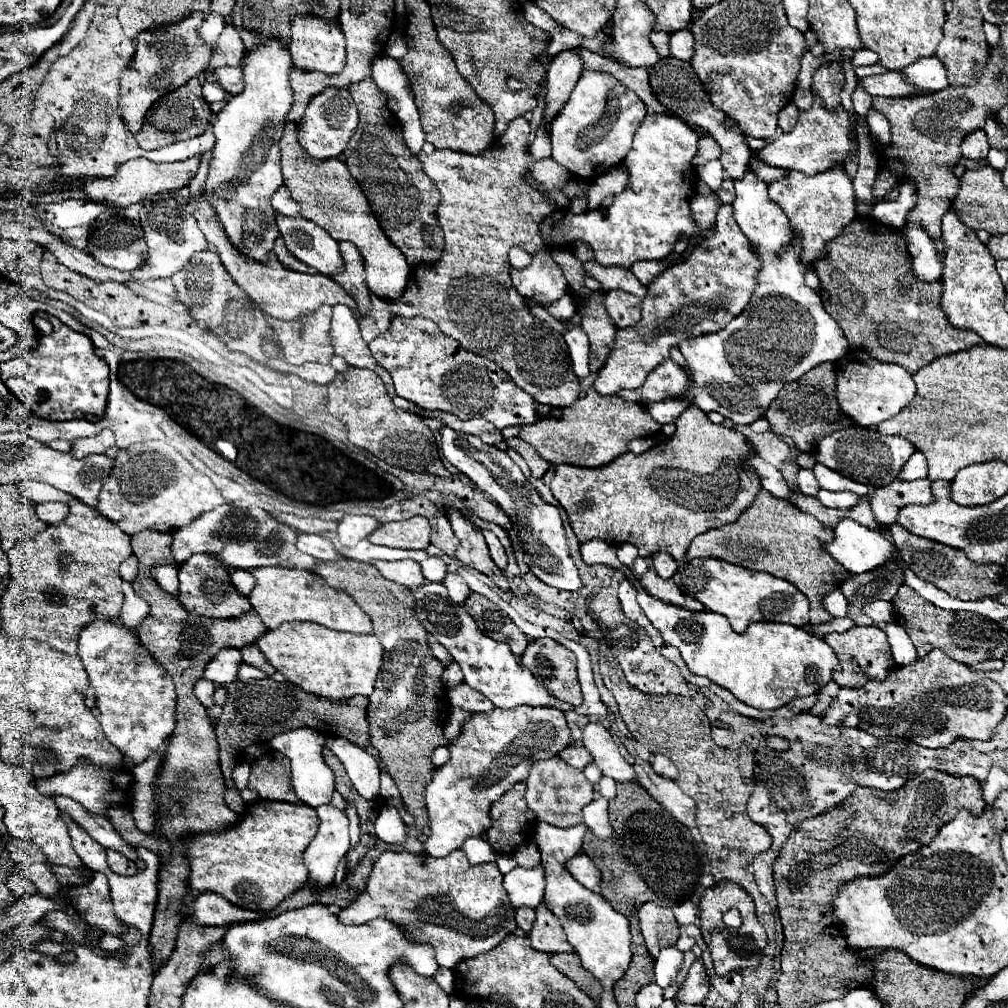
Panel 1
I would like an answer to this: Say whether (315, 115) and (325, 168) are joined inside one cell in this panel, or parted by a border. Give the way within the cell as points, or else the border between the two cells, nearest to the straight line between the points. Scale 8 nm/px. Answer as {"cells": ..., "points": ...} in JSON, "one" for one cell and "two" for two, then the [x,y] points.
{"cells":"two","points":[[298,124],[299,143],[305,151],[309,152],[311,157],[317,159],[338,157]]}

